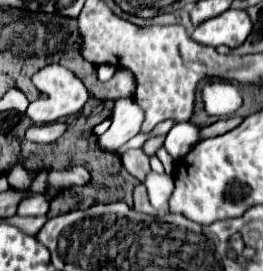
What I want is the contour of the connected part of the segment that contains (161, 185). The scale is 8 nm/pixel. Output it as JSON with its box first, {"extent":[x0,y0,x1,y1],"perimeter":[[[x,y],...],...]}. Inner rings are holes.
{"extent":[143,172,173,212],"perimeter":[[[151,172],[143,182],[147,186],[149,202],[159,212],[169,212],[169,198],[173,194],[173,178],[169,174],[155,174]]]}

